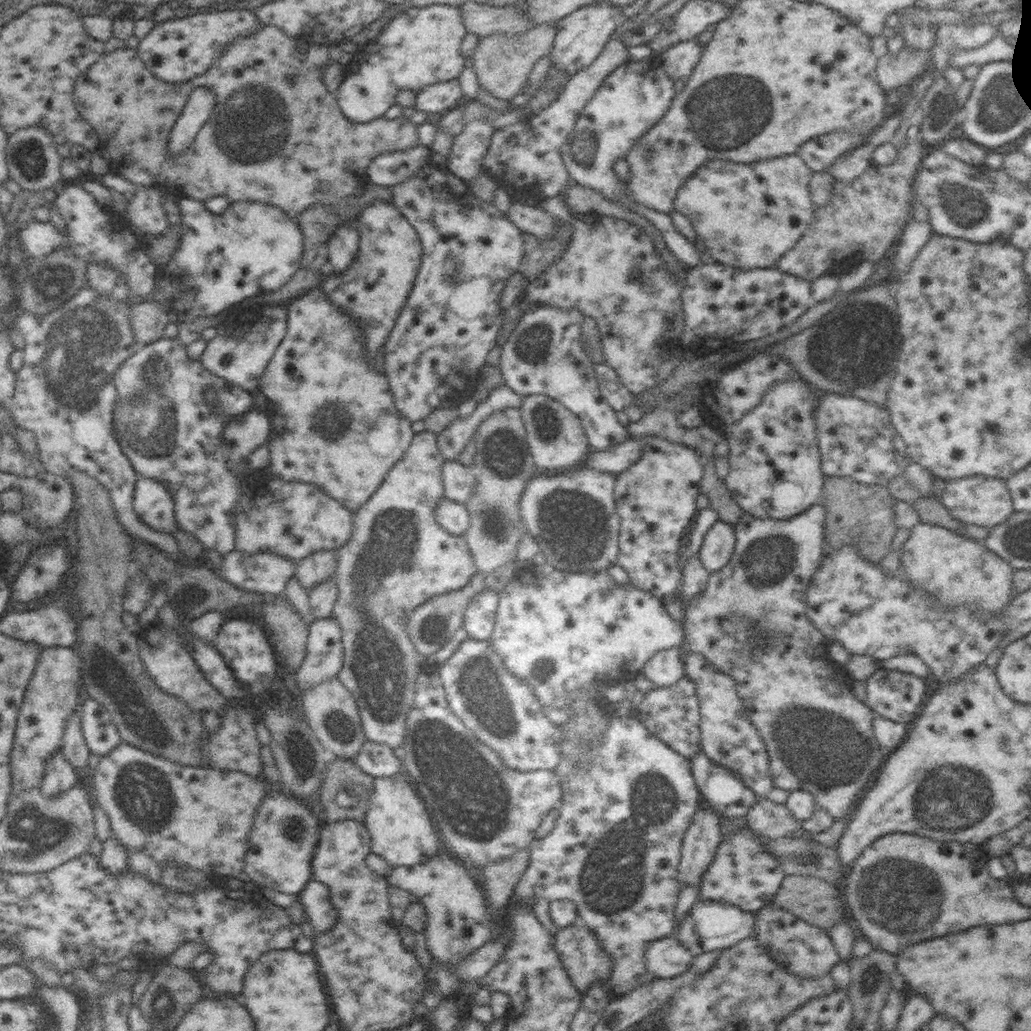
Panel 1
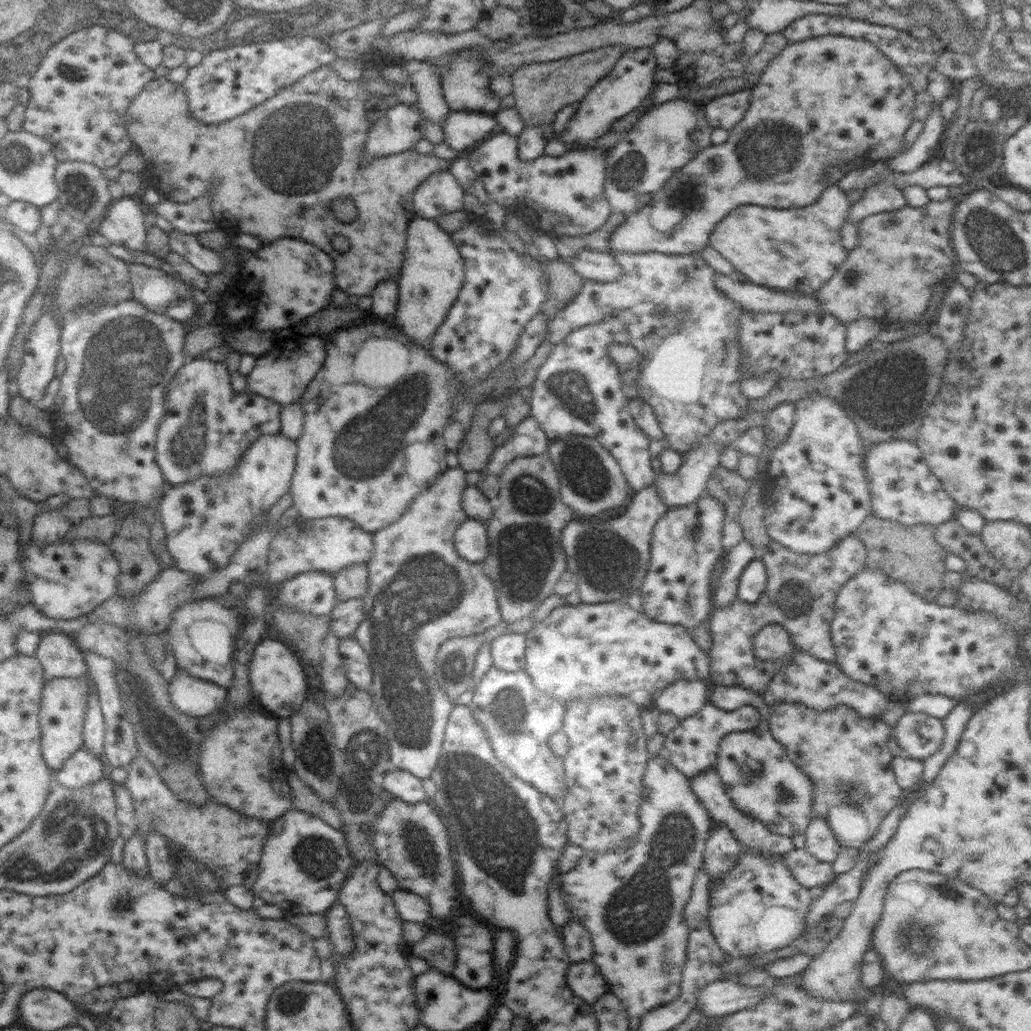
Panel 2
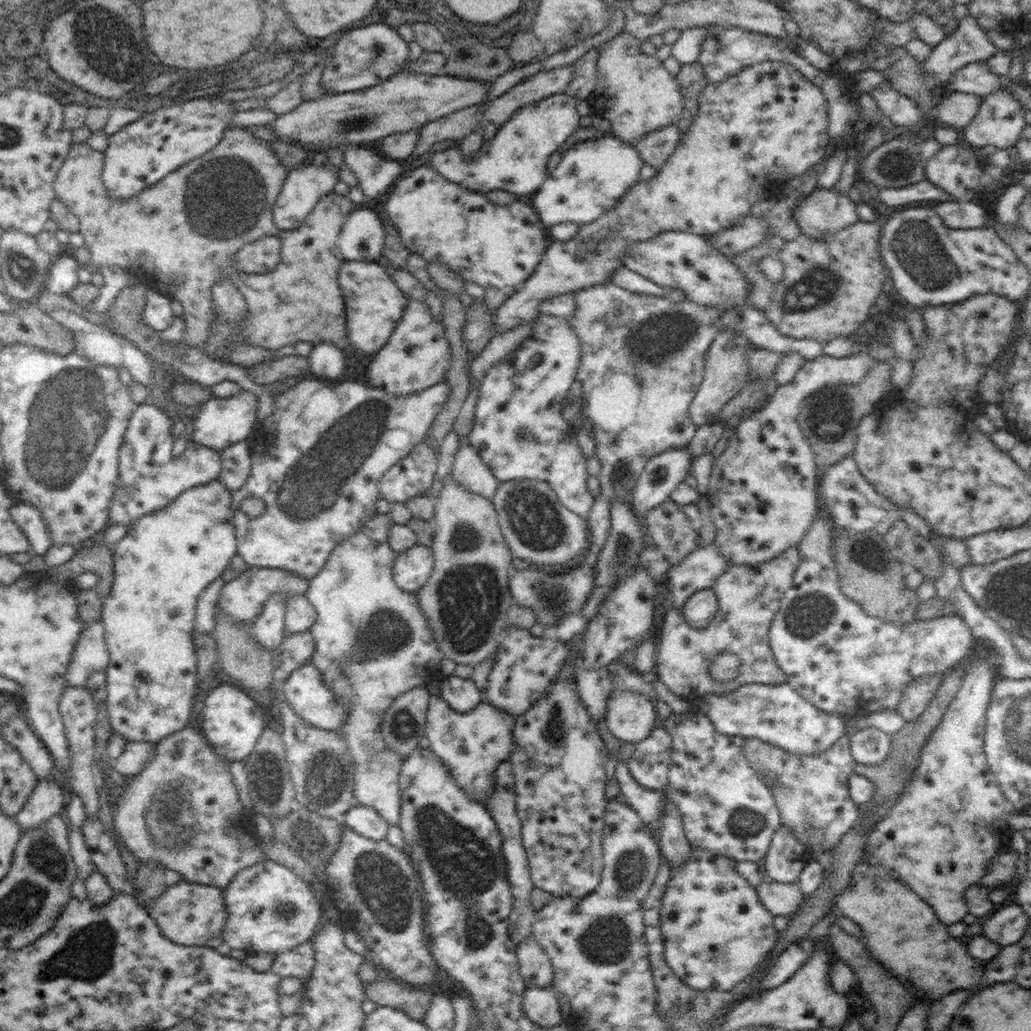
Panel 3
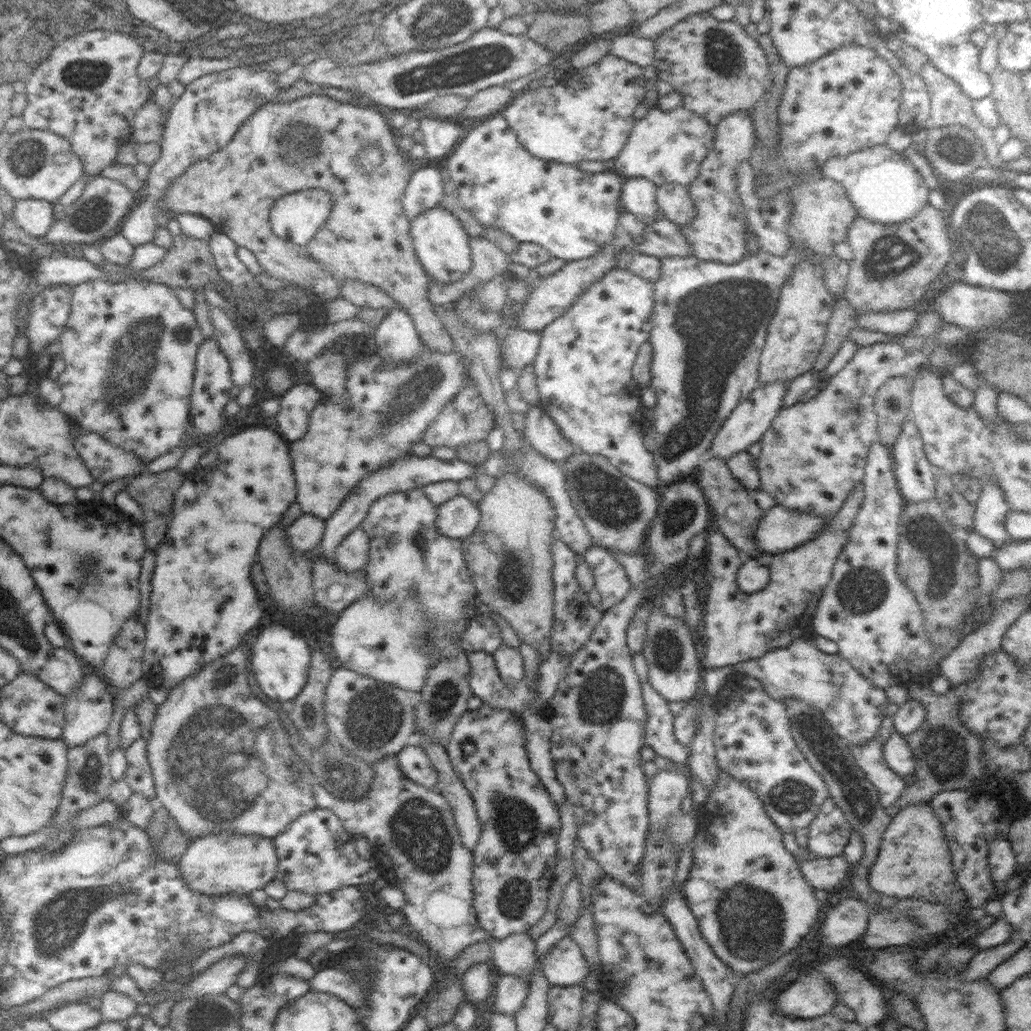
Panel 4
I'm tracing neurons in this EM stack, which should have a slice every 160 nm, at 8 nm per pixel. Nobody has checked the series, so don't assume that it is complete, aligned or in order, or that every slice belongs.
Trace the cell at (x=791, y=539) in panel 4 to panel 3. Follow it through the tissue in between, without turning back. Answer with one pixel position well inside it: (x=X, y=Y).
(x=699, y=570)

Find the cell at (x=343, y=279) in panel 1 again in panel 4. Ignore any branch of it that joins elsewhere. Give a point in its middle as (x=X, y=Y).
(x=442, y=245)

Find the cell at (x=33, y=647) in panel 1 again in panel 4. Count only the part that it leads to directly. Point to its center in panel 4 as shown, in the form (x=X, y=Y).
(x=0, y=784)

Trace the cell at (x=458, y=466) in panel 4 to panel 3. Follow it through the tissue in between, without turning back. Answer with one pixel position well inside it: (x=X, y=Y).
(x=269, y=630)

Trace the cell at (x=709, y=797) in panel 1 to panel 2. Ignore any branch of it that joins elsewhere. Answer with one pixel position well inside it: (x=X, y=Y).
(x=709, y=786)

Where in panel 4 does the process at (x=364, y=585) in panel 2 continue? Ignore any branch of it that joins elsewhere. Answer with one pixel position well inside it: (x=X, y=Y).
(x=353, y=554)

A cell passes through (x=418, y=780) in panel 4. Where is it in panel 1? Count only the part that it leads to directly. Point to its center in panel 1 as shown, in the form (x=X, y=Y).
(x=378, y=760)

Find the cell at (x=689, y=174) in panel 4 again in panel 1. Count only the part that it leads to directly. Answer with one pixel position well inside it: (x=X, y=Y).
(x=637, y=95)

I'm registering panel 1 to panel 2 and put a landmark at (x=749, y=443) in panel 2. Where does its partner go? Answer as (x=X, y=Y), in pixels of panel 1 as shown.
(x=714, y=402)

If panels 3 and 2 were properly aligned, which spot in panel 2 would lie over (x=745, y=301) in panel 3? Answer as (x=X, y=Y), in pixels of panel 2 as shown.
(x=812, y=274)

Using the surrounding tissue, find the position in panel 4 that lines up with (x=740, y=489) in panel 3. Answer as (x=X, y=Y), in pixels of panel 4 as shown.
(x=798, y=462)

